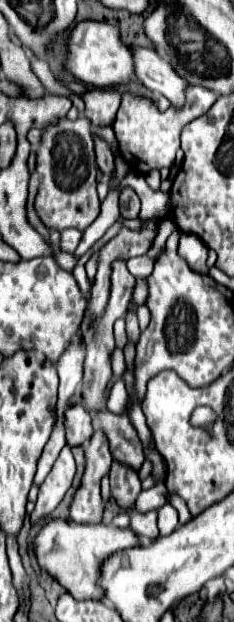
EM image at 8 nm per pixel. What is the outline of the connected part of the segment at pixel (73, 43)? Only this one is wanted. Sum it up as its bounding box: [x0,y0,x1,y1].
[68,21,134,87]

